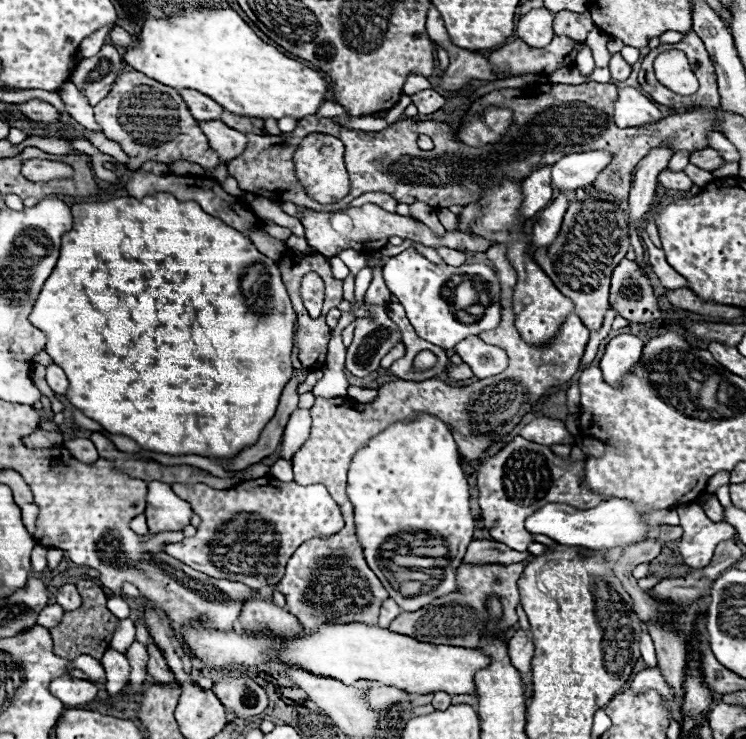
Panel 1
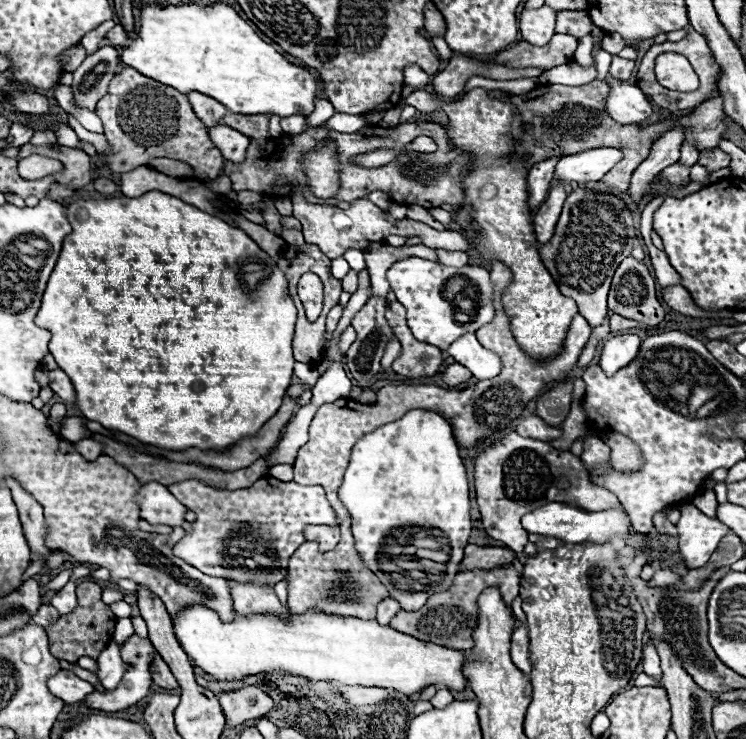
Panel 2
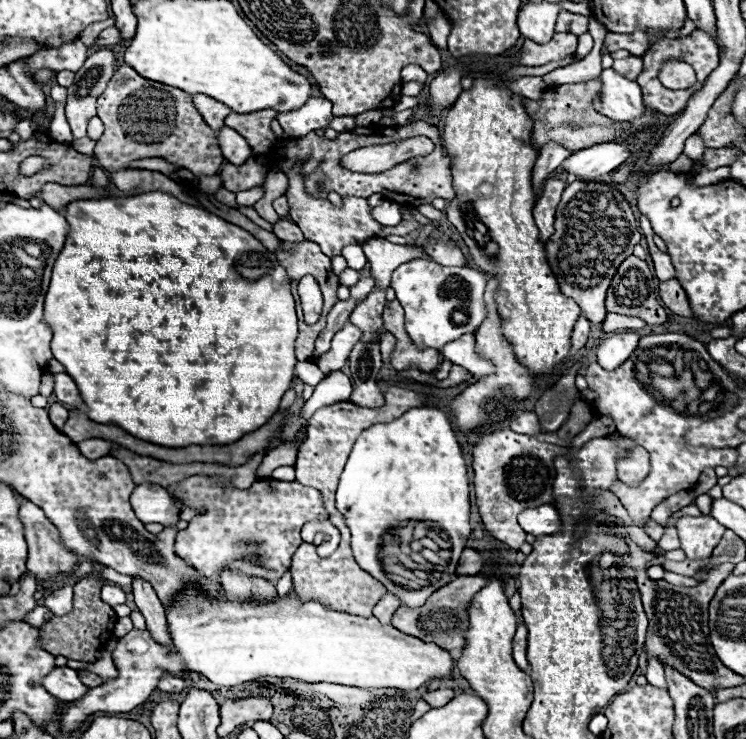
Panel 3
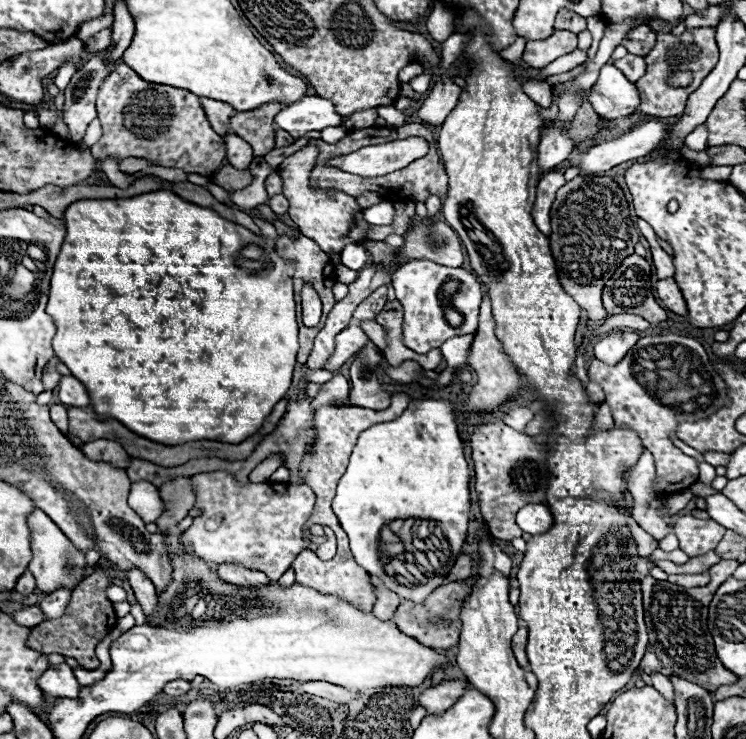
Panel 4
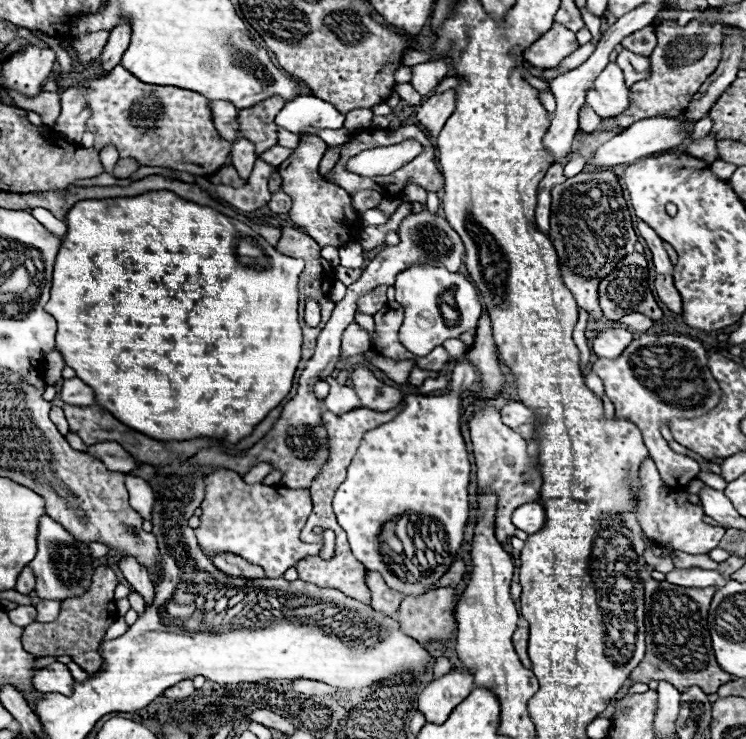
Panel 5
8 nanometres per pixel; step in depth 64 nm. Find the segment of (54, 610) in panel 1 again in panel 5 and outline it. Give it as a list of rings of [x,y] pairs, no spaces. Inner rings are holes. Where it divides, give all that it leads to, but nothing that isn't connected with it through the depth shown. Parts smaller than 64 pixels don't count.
[[[18,606],[14,610],[8,612],[10,620],[16,624],[16,626],[28,626],[34,622],[34,616],[36,616],[36,608],[34,606]]]

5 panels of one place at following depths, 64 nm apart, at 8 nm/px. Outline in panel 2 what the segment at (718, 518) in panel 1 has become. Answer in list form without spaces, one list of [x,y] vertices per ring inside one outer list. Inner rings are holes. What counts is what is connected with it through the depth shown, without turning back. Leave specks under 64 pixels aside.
[[[706,490],[702,494],[698,494],[694,500],[692,500],[694,506],[698,506],[706,516],[710,518],[716,518],[716,508],[718,508],[718,500],[716,500],[716,494],[714,490]]]

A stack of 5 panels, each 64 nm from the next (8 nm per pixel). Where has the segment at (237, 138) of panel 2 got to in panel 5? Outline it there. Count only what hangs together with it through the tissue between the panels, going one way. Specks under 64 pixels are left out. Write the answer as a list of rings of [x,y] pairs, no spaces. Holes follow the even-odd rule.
[[[246,138],[234,140],[232,150],[230,150],[230,160],[232,160],[232,166],[238,170],[238,174],[242,178],[248,178],[250,172],[252,172],[254,160],[256,160],[254,144],[250,140],[246,140]]]

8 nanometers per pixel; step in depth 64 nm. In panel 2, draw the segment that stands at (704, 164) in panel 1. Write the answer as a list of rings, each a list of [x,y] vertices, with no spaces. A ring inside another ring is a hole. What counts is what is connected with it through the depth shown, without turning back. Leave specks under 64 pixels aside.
[[[710,148],[710,150],[704,150],[700,152],[700,158],[698,158],[698,164],[704,166],[708,172],[716,172],[720,168],[726,168],[730,164],[730,156],[726,156],[722,150],[718,148]]]

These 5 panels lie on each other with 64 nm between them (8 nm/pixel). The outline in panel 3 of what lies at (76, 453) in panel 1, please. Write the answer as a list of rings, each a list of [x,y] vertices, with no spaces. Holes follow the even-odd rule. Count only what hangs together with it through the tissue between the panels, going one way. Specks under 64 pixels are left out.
[[[90,438],[90,440],[82,440],[78,444],[82,456],[90,458],[90,460],[98,460],[102,456],[108,456],[112,450],[112,444],[108,440],[100,440],[100,438]]]

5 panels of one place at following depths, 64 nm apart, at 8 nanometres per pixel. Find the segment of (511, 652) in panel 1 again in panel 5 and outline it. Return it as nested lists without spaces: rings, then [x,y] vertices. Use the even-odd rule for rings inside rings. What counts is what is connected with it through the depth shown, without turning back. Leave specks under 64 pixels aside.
[[[524,618],[518,620],[518,628],[514,632],[514,650],[520,658],[520,662],[526,666],[526,668],[532,668],[530,660],[528,660],[528,654],[526,654],[526,648],[528,648],[528,622]]]

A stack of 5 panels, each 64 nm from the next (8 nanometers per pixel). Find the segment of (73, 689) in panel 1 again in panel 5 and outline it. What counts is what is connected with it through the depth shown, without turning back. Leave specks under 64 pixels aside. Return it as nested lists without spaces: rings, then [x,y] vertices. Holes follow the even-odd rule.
[[[54,662],[46,668],[42,668],[36,676],[34,676],[34,688],[42,694],[50,694],[50,692],[58,692],[64,696],[72,694],[72,686],[74,686],[74,678],[68,670],[66,664]]]

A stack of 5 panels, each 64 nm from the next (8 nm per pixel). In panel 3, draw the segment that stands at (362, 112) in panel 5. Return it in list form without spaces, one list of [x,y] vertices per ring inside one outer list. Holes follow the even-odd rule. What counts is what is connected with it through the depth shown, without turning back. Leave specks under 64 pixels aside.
[[[369,110],[355,116],[357,126],[368,127],[371,124],[377,124],[383,117],[381,110]]]

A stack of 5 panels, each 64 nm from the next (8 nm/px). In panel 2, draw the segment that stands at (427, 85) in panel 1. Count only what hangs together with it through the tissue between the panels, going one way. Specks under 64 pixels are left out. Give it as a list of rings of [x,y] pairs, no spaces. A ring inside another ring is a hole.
[[[408,66],[404,70],[404,82],[406,82],[406,86],[412,86],[414,90],[422,90],[428,84],[428,74],[424,70],[420,70],[418,66]]]

